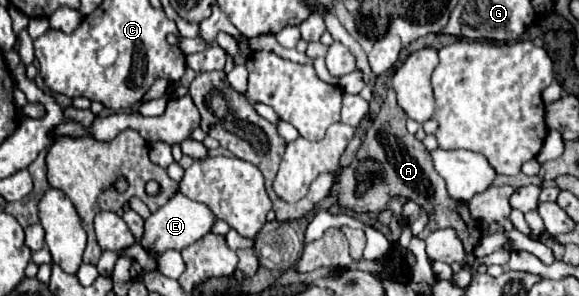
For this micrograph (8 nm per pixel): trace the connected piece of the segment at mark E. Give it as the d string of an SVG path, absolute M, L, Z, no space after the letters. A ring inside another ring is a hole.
M177 193L159 211L151 213L151 217L145 219L145 231L141 237L141 245L157 261L167 249L181 251L183 247L187 247L187 245L195 243L197 239L201 239L203 235L207 235L213 223L215 223L215 219L213 219L213 213L209 211L209 207L205 207L203 203L197 203L197 201L191 201L185 195Z

